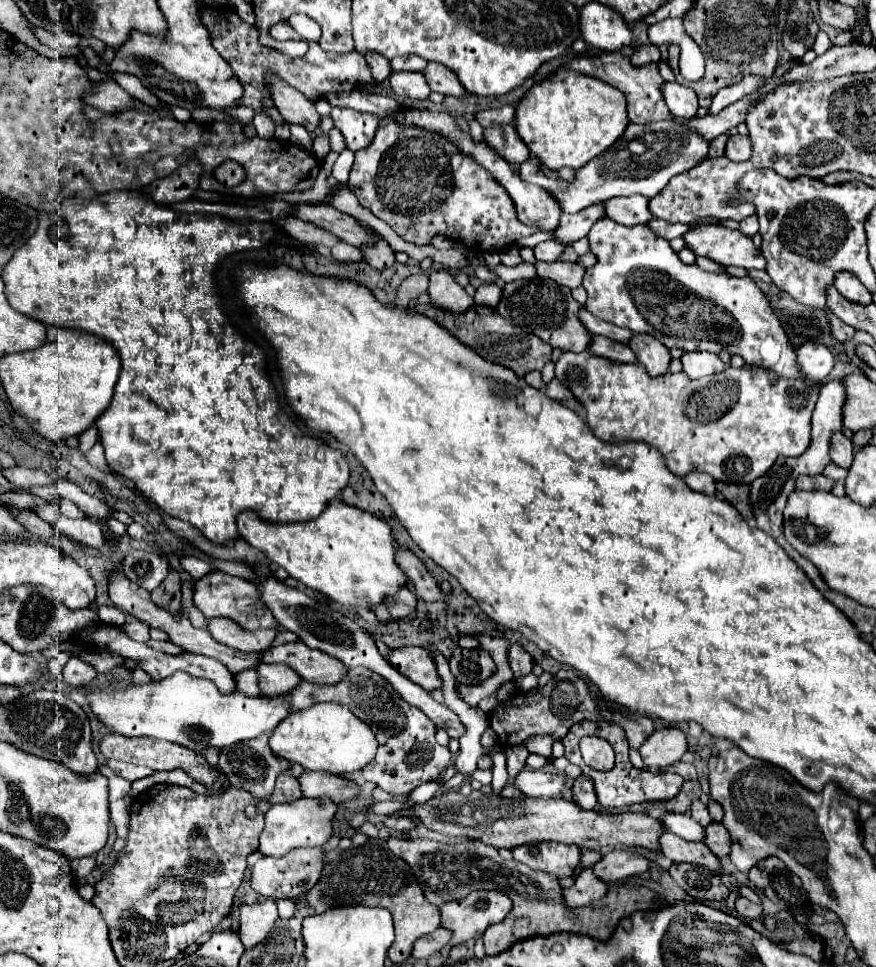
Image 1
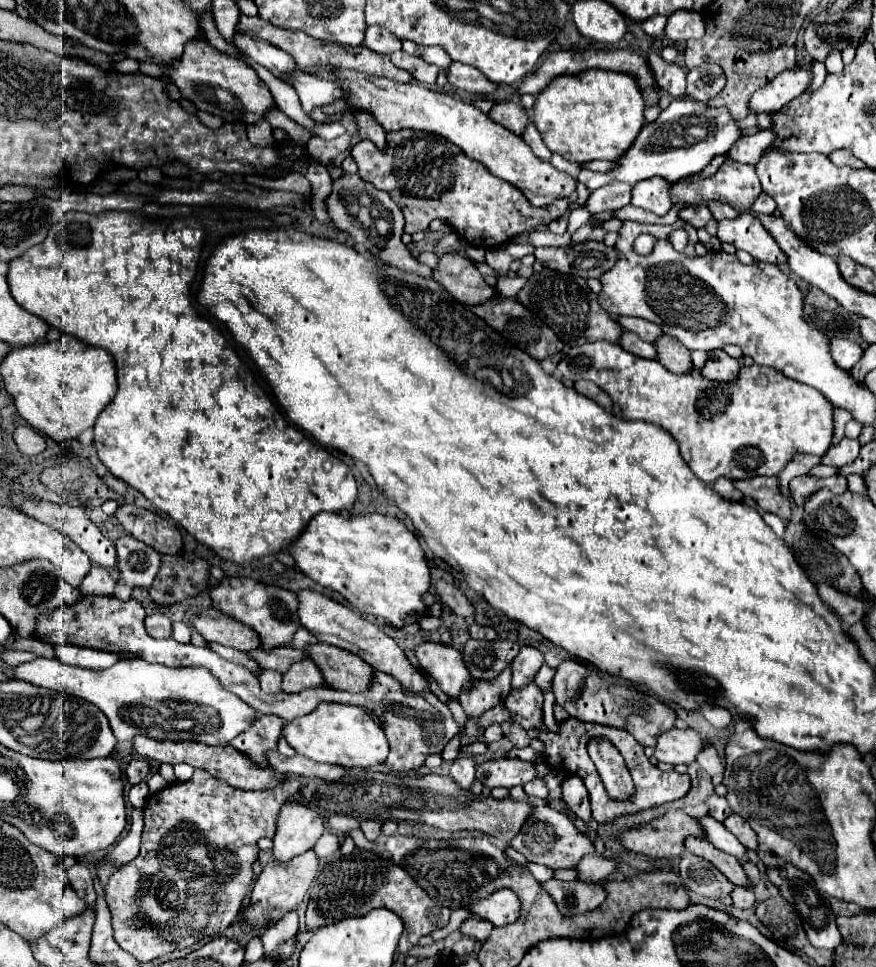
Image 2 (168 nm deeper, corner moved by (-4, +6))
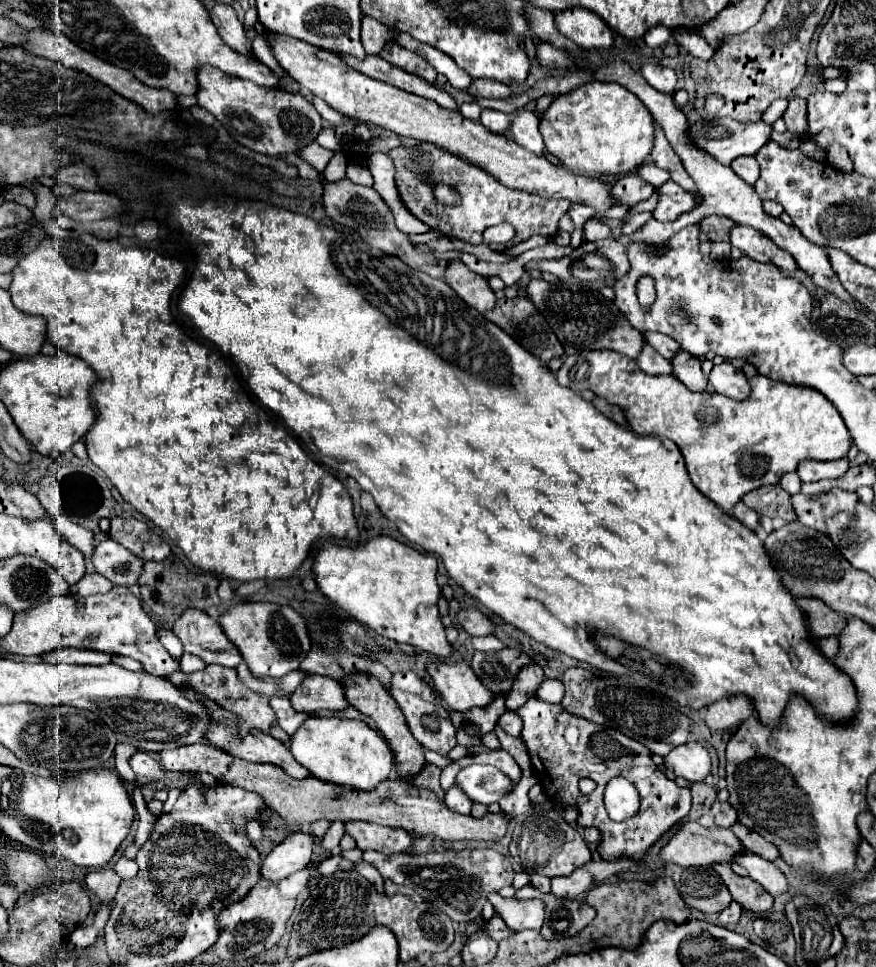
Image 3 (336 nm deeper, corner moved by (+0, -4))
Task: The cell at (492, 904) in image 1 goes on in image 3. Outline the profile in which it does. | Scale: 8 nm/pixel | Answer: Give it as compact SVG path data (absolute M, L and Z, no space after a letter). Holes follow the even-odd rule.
M491 893L489 901L495 907L495 913L503 917L509 929L523 931L523 929L541 929L545 919L545 905L541 899L505 899L499 893Z

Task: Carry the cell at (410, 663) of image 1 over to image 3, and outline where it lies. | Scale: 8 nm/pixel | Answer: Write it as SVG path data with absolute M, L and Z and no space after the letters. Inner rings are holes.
M429 663L427 671L443 695L445 703L453 711L469 711L473 707L487 707L495 695L479 683L479 677L467 663Z

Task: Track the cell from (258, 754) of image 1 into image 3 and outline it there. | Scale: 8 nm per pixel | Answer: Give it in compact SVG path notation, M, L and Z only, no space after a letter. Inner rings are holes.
M207 665L203 671L199 673L191 673L185 675L181 685L189 685L199 693L205 693L207 697L211 697L213 701L217 701L223 709L237 713L241 717L241 735L247 735L251 729L259 729L259 731L269 731L269 727L275 723L275 713L269 705L267 697L261 697L259 693L251 691L249 687L245 687L241 683L241 679L237 677L237 669L227 669L223 665Z

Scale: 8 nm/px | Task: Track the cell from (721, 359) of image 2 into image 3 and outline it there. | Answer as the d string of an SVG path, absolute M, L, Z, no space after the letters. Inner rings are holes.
M729 361L713 367L713 371L709 375L709 383L715 387L717 393L731 397L735 401L747 399L747 395L751 393L749 379L745 377L743 369L733 367Z

